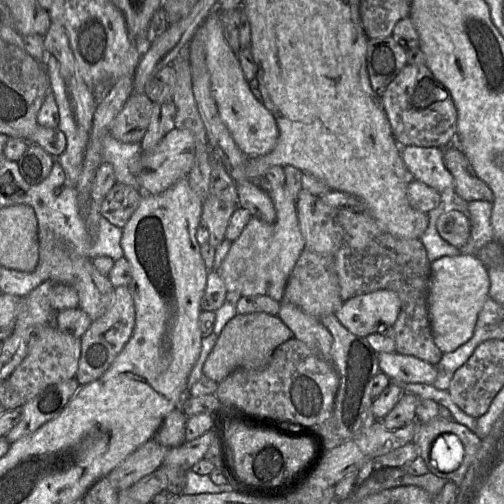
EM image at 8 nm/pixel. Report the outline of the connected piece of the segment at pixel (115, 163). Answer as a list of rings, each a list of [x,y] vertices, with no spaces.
[[[107,134],[102,143],[102,162],[110,163],[116,182],[140,189],[136,175],[130,170],[130,163],[141,153],[141,143],[124,143]]]

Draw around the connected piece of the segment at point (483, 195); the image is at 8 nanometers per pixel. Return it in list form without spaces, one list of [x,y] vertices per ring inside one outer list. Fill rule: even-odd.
[[[455,146],[444,149],[444,164],[454,177],[454,190],[463,200],[492,202],[490,187],[475,173],[465,154]]]

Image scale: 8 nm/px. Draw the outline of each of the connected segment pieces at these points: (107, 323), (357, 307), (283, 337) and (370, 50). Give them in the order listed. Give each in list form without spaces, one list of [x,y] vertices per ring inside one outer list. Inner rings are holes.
[[[129,286],[114,288],[112,302],[106,312],[93,321],[81,336],[81,355],[75,379],[83,386],[100,378],[129,341],[135,326],[135,308]]]
[[[381,289],[344,301],[335,312],[340,323],[352,334],[365,338],[395,324],[401,300],[392,290]]]
[[[237,313],[226,323],[208,355],[202,369],[203,376],[219,384],[236,369],[262,369],[269,363],[274,350],[293,337],[292,331],[279,316],[267,313]]]
[[[393,36],[368,40],[366,67],[371,87],[379,96],[406,65],[406,50]]]

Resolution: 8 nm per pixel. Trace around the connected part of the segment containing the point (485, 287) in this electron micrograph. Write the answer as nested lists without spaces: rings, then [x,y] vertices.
[[[476,255],[444,256],[432,261],[430,270],[427,304],[433,339],[443,353],[452,352],[473,336],[478,315],[489,298],[489,272]]]

